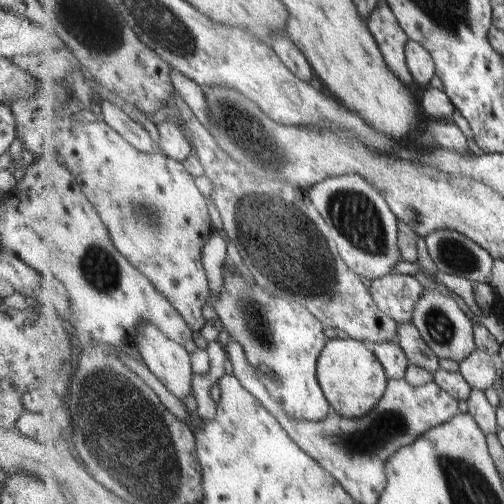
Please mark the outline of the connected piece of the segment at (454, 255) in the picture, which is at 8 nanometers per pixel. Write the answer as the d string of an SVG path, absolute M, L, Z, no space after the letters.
M441 229L426 236L426 243L441 272L462 276L472 282L491 282L494 256L468 236Z

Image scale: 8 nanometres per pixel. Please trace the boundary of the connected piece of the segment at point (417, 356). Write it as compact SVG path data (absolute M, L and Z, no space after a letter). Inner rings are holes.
M411 322L399 323L399 326L399 345L406 352L410 364L424 368L433 374L441 369L440 359L425 342L416 325Z

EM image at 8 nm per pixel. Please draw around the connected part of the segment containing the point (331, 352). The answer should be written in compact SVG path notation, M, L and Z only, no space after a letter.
M348 337L329 339L318 360L318 381L333 412L348 419L369 414L386 394L388 378L379 357L363 341Z

